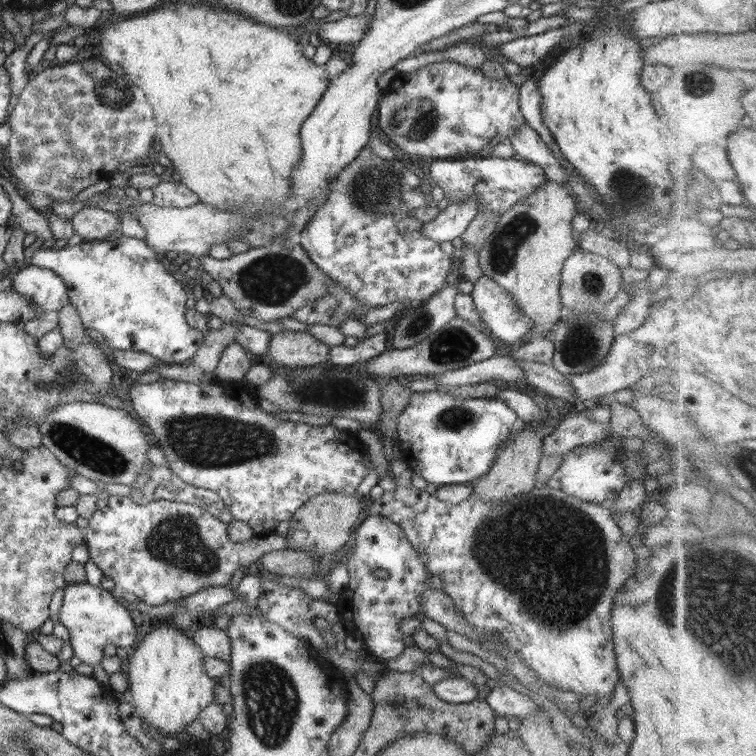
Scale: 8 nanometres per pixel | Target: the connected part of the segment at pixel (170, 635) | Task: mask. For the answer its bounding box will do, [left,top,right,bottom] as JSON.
[113,620,217,737]

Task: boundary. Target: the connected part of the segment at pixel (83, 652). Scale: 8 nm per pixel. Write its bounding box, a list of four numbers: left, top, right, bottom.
[58,583,137,688]

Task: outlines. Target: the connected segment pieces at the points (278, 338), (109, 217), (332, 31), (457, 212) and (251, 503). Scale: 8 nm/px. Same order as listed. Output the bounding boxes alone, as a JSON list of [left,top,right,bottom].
[[267,331,330,368],[70,206,121,241],[317,10,372,45],[421,198,479,242],[128,378,370,536]]

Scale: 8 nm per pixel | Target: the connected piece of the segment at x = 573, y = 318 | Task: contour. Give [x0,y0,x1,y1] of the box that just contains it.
[550,311,616,374]

